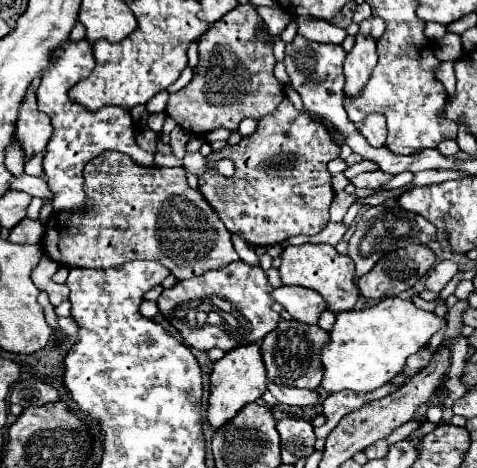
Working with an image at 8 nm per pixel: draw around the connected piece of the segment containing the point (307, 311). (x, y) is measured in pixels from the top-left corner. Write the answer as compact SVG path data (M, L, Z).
M281 286L281 288L275 288L271 296L291 314L293 320L303 324L317 324L321 312L327 308L321 294L309 288Z

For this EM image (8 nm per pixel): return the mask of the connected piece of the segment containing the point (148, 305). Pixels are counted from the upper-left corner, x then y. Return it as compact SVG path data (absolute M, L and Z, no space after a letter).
M143 300L141 306L139 306L139 312L143 318L149 318L149 320L157 320L157 302L149 302L149 300Z

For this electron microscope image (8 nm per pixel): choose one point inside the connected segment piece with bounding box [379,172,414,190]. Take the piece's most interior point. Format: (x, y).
(404, 178)

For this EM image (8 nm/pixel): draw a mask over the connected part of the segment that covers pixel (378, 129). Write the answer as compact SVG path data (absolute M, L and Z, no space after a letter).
M369 114L365 120L357 122L355 126L371 146L379 148L385 144L387 124L385 124L385 118L381 118L381 114Z

